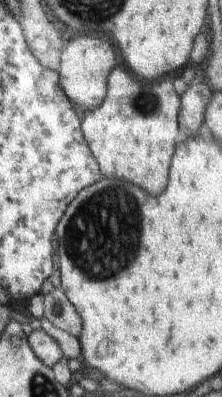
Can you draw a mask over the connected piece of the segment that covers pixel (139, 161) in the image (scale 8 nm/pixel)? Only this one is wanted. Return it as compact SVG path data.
M118 66L108 76L106 89L103 102L95 110L85 111L85 117L80 120L86 144L105 177L123 179L147 190L149 194L159 196L167 186L169 162L176 151L180 96L176 93L171 80L166 79L163 82L137 80L129 70L123 70Z

